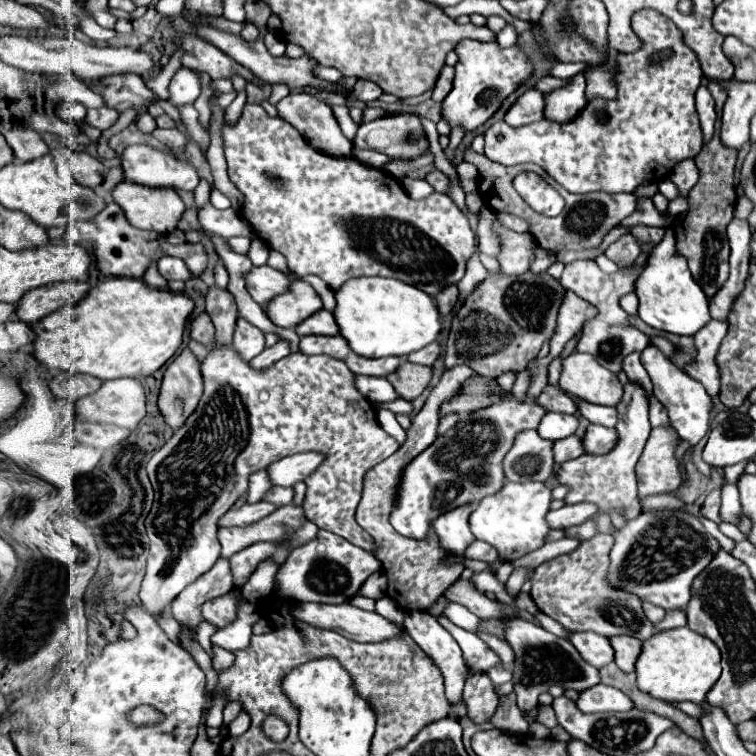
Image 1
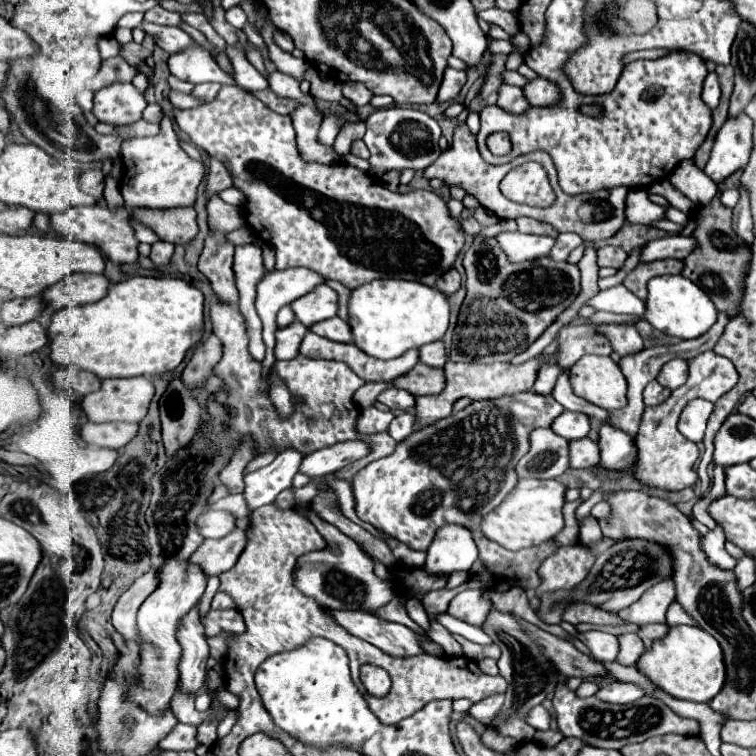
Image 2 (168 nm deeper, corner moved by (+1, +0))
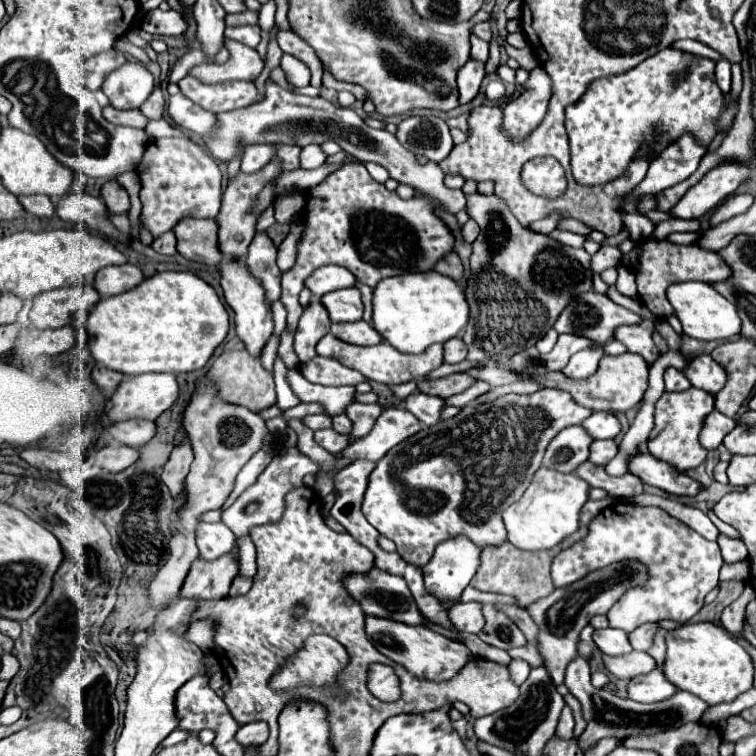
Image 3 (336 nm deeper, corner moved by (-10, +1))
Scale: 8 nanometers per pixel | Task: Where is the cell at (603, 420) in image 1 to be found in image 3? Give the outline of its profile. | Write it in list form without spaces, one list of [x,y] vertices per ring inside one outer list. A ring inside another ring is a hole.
[[[603,344],[589,346],[587,350],[581,350],[575,356],[571,356],[571,360],[565,366],[563,374],[569,376],[569,378],[587,378],[589,374],[593,374],[599,368],[599,360],[603,356],[605,356]]]

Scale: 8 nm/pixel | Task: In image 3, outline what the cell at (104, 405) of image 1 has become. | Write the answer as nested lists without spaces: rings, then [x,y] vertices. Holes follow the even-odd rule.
[[[141,374],[125,376],[111,396],[109,420],[151,418],[157,420],[179,398],[175,374]]]

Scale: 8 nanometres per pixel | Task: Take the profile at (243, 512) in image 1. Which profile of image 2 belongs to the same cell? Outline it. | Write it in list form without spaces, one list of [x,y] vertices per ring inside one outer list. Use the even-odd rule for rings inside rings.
[[[206,511],[204,515],[200,515],[200,519],[196,521],[198,531],[202,537],[206,539],[218,539],[228,535],[232,529],[236,529],[236,517],[228,515],[228,511]]]

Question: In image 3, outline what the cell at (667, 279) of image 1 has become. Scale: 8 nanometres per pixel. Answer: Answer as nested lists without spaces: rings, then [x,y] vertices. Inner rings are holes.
[[[683,282],[673,284],[667,290],[667,298],[675,308],[677,318],[683,324],[683,332],[697,340],[729,340],[739,336],[741,332],[741,318],[727,298],[723,298],[711,284],[705,282]]]

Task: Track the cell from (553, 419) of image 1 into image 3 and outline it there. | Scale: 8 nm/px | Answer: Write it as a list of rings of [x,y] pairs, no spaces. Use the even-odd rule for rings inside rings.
[[[593,412],[583,420],[583,428],[593,438],[615,438],[621,432],[621,422],[611,412]]]

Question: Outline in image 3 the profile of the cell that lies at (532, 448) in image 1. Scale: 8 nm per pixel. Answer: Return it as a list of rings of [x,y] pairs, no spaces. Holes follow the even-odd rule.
[[[569,426],[561,430],[547,446],[543,466],[559,472],[575,472],[575,468],[589,458],[589,446],[593,438],[583,426]]]

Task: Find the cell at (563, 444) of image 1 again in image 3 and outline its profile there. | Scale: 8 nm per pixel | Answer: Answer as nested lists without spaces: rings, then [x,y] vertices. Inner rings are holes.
[[[595,440],[591,444],[591,454],[589,460],[597,466],[607,466],[607,462],[617,454],[617,444],[615,440]]]

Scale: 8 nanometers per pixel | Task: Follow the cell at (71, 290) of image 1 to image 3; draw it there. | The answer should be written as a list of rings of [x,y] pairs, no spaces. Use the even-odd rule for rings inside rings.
[[[123,264],[123,266],[109,266],[99,270],[95,276],[95,290],[99,290],[101,296],[115,296],[121,294],[129,288],[135,288],[137,284],[143,282],[143,272],[141,268],[133,264]]]

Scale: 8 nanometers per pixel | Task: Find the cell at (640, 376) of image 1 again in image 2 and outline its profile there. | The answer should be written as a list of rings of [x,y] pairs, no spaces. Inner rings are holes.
[[[608,323],[608,325],[604,325],[604,335],[610,339],[614,351],[620,357],[628,357],[628,355],[640,353],[644,349],[642,337],[638,335],[638,331],[636,331],[634,325],[628,325],[626,327],[626,325]]]

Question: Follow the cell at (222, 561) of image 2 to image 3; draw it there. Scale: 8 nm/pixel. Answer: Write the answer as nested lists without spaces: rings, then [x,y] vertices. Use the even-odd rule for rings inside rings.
[[[231,554],[211,562],[197,558],[181,586],[179,598],[225,598],[235,574],[237,560],[231,558]]]

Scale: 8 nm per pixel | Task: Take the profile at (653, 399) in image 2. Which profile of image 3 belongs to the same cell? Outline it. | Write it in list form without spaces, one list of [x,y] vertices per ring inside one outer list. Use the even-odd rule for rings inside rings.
[[[667,368],[665,370],[665,390],[667,392],[679,392],[679,390],[687,390],[691,384],[685,378],[683,372],[679,372],[677,368]]]

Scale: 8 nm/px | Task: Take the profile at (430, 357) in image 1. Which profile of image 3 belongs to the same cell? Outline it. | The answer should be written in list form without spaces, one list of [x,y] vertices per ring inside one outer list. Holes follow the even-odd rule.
[[[451,338],[443,346],[445,346],[445,362],[447,364],[459,364],[467,358],[467,346],[461,338]]]

